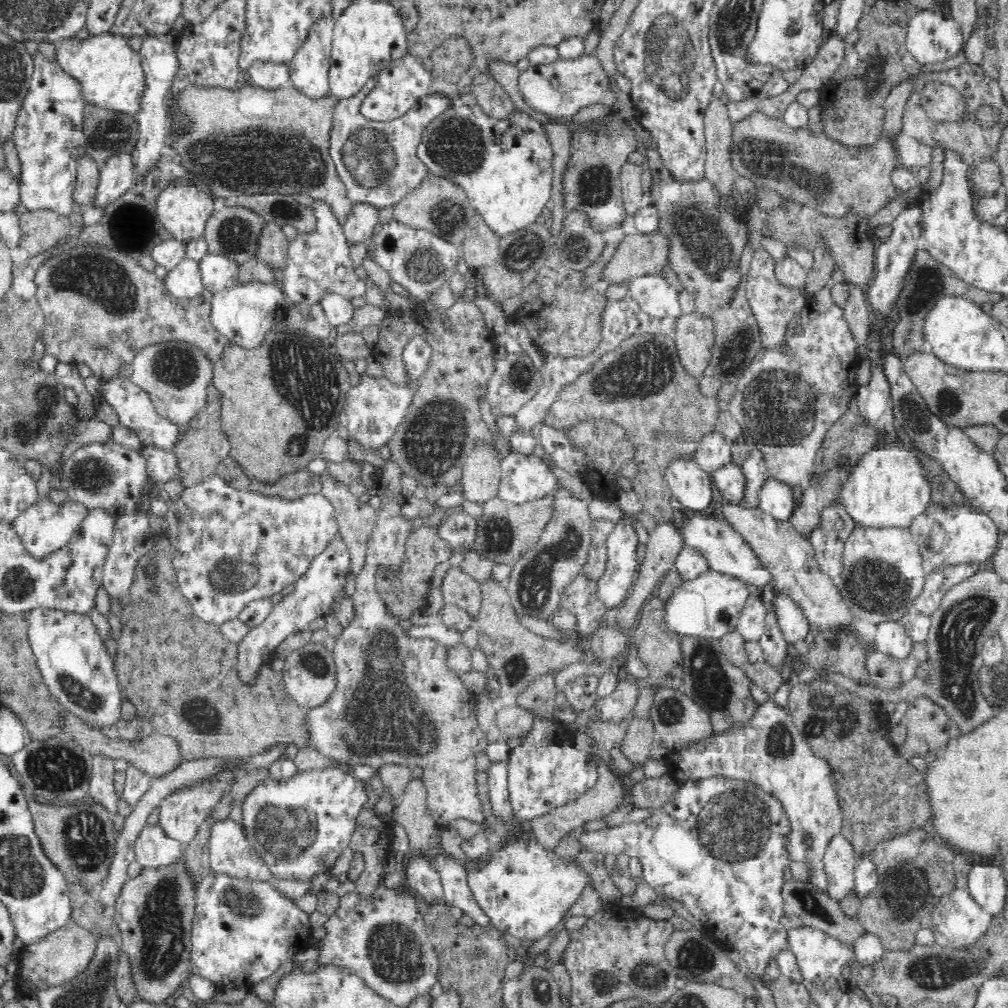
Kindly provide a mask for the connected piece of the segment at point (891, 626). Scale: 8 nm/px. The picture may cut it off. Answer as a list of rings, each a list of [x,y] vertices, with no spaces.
[[[884,621],[876,626],[874,646],[888,655],[892,660],[906,658],[912,650],[912,638],[906,632],[904,623],[898,621]]]

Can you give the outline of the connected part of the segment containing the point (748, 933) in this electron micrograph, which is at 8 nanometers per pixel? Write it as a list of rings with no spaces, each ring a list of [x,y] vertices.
[[[710,776],[704,778],[687,778],[680,782],[681,787],[674,795],[674,808],[664,808],[664,810],[655,810],[647,816],[645,820],[638,823],[624,822],[621,825],[614,827],[604,827],[600,830],[593,830],[591,832],[580,832],[580,850],[587,849],[593,853],[599,853],[602,855],[614,855],[618,856],[622,853],[627,854],[629,857],[636,856],[642,864],[643,872],[642,876],[646,884],[650,884],[650,888],[666,898],[666,900],[676,900],[680,902],[683,908],[688,910],[690,914],[700,920],[706,930],[710,931],[715,940],[724,948],[729,950],[736,950],[741,954],[742,958],[747,964],[747,968],[757,974],[766,987],[770,987],[771,980],[765,973],[765,968],[772,959],[776,958],[778,952],[786,949],[786,929],[781,925],[780,918],[786,913],[783,910],[783,896],[782,886],[784,886],[784,870],[790,868],[790,853],[789,842],[790,832],[790,819],[786,815],[786,810],[782,805],[782,802],[778,801],[778,797],[766,792],[756,783],[744,781],[742,779],[732,779],[724,776]]]

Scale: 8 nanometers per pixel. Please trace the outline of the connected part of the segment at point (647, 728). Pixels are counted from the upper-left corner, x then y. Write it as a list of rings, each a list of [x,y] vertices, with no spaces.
[[[633,718],[628,720],[626,735],[620,743],[622,756],[630,760],[632,766],[641,767],[644,762],[649,760],[649,751],[651,750],[652,735],[655,730],[649,720],[640,720]]]

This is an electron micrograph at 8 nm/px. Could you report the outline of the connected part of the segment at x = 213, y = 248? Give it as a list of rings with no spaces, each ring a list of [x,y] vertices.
[[[222,206],[208,218],[204,238],[208,252],[233,258],[242,265],[256,252],[264,219],[246,207]]]

